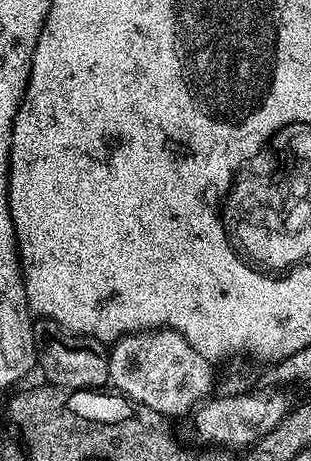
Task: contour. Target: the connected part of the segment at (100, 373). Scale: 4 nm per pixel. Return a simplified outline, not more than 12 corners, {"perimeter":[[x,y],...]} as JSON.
{"perimeter":[[47,318],[33,324],[44,381],[63,390],[109,382],[106,343]]}

